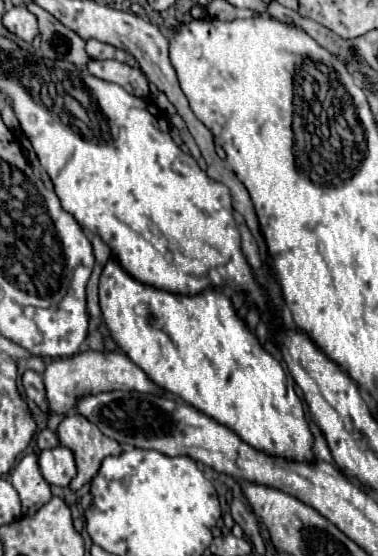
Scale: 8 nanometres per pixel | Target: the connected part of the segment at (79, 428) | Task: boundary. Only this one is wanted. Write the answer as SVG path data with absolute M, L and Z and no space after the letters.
M81 414L67 416L59 424L57 434L61 446L71 448L75 454L77 476L69 484L73 491L79 490L83 484L89 484L97 476L101 462L107 456L119 456L123 452L119 442L107 438L95 424L87 422L87 418L83 418Z

